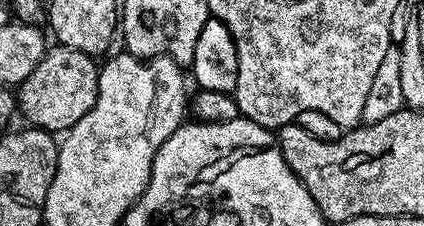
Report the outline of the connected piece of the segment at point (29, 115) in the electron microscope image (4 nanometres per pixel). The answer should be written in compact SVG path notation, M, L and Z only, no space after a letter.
M54 45L46 52L46 56L28 73L24 82L16 87L16 107L26 118L25 122L31 127L40 127L51 133L69 131L92 105L96 105L98 96L99 64L95 56L80 53L80 49L72 49Z

